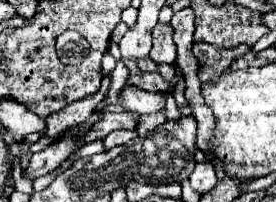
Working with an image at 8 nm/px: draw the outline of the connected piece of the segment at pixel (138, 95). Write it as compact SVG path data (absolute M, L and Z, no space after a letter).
M125 85L125 89L121 91L119 103L139 115L151 115L151 113L159 113L165 109L165 95L161 93L147 93L139 87L133 85Z

